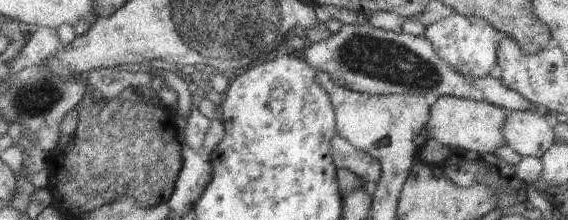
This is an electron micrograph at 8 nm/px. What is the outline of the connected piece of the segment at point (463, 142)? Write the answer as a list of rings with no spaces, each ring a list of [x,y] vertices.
[[[451,96],[438,97],[430,106],[430,117],[426,123],[427,132],[431,139],[452,149],[469,150],[476,154],[493,154],[506,144],[503,139],[503,125],[505,117],[511,112],[484,101],[457,99]]]

